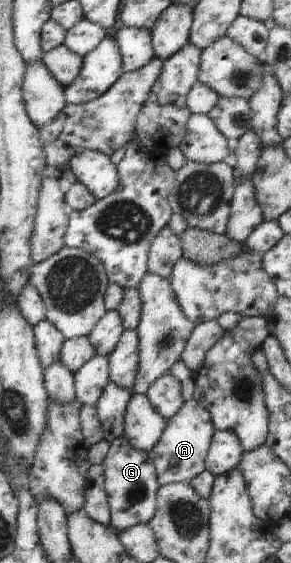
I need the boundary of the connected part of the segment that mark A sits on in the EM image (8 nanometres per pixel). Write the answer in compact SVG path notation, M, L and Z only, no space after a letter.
M193 397L167 420L168 425L158 439L158 443L147 453L156 470L158 485L191 482L206 470L205 461L215 429L210 414Z

